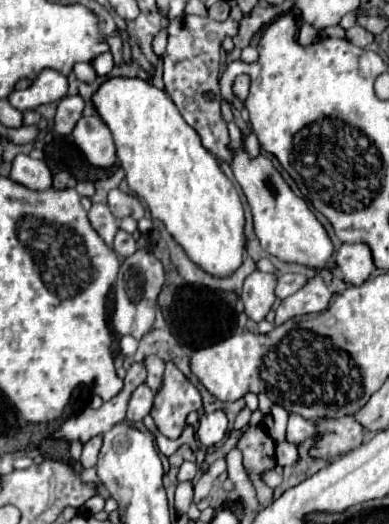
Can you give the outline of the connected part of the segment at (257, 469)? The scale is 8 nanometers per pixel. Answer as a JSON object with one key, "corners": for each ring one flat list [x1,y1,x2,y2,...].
{"corners":[[247,427,239,439,237,449,243,453,243,465,257,489,261,505,271,503,273,489,261,481,261,471,275,467,275,441,263,431,263,427]]}

